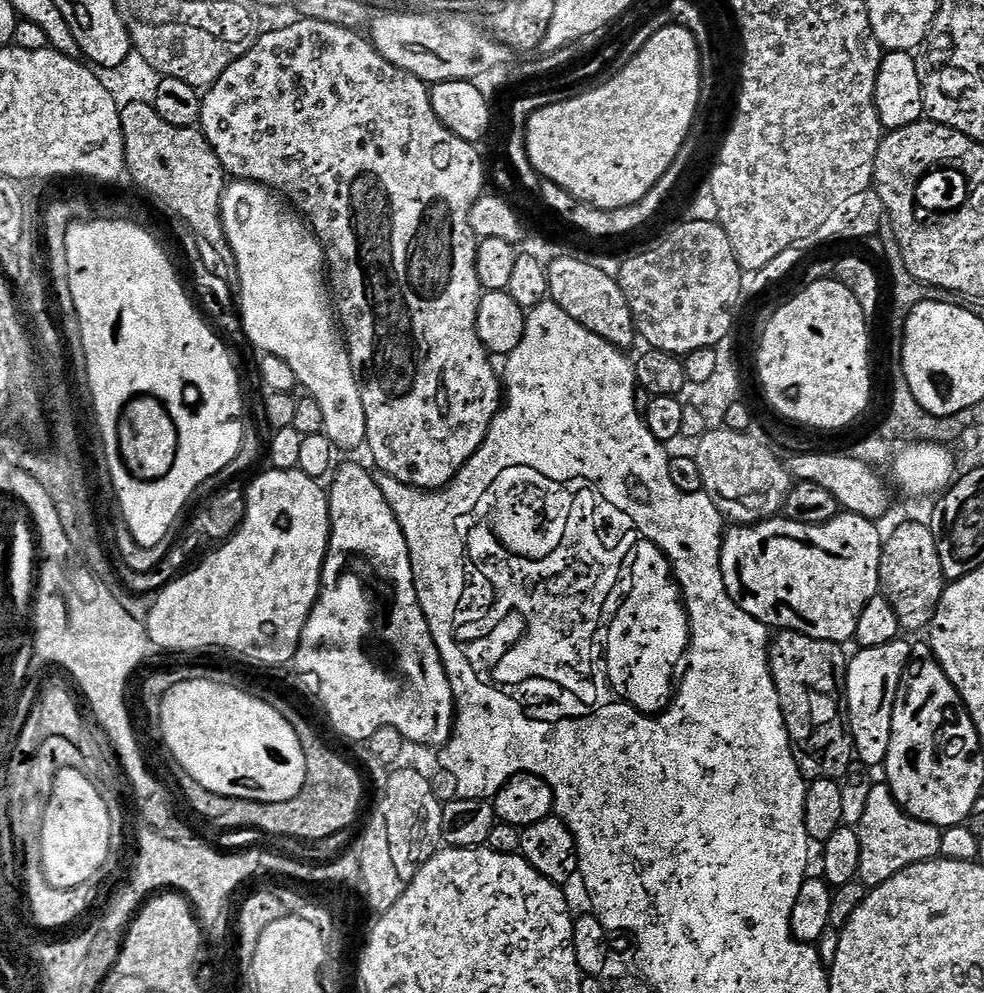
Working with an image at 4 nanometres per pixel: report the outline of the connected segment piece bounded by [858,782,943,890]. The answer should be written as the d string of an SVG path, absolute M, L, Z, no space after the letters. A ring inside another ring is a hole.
M880 782L872 788L868 801L864 804L864 817L858 824L861 838L861 866L858 880L869 890L885 884L915 864L935 860L941 855L940 847L943 838L941 829L935 824L927 824L914 818L901 808L900 803L892 796L887 783Z

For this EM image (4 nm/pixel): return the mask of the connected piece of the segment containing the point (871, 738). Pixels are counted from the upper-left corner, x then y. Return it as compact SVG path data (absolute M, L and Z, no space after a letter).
M901 638L890 642L886 646L874 648L860 648L857 656L853 655L848 661L848 719L852 726L852 736L856 740L856 756L868 768L876 768L885 763L892 741L892 723L902 696L902 685L906 680L906 673L913 663L912 648Z

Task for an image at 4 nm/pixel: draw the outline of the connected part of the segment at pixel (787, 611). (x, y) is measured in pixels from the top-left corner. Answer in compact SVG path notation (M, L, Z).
M841 511L839 516L826 524L818 526L810 526L803 524L797 520L789 520L781 518L781 520L764 520L759 524L750 523L743 526L732 526L727 529L724 537L724 549L722 550L722 574L726 582L726 590L734 598L734 602L742 610L746 610L746 614L750 614L758 622L767 624L769 629L783 630L786 632L797 632L798 634L806 634L810 638L818 638L826 642L834 642L841 646L847 645L847 640L851 641L855 637L858 630L859 619L862 618L862 610L866 610L866 602L870 602L870 598L874 598L881 591L880 571L882 570L882 554L884 553L885 537L880 536L880 532L875 523L859 516L853 512Z

